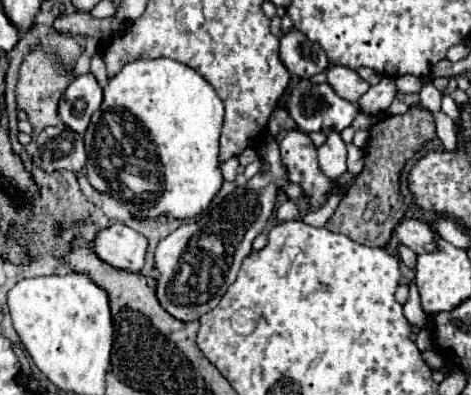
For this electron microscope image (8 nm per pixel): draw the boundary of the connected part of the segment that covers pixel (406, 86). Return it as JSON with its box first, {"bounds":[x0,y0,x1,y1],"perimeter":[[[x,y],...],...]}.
{"bounds":[396,76,422,94],"perimeter":[[[398,76],[396,88],[400,94],[414,94],[414,92],[420,92],[422,80],[418,76]]]}

